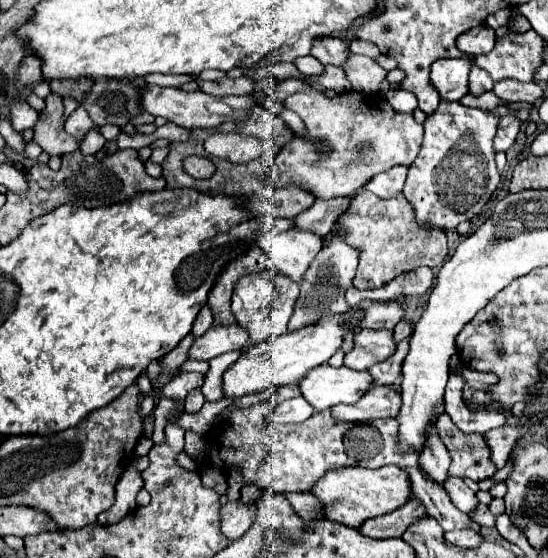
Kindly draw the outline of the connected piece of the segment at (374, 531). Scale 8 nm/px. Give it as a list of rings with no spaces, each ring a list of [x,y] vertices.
[[[414,496],[408,500],[400,510],[394,510],[392,514],[380,516],[376,520],[368,520],[362,524],[360,532],[370,538],[402,538],[402,534],[420,518],[428,516],[422,502]]]

